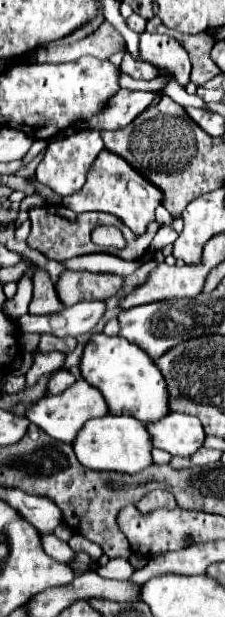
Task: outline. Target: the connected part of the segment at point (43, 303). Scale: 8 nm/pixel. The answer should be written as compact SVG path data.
M22 255L22 261L26 263L26 269L34 269L32 271L32 285L34 285L34 295L32 295L32 303L30 303L30 313L32 315L46 315L46 313L54 313L60 311L64 305L62 301L56 297L54 291L54 283L48 275L48 271L40 269L32 259Z

